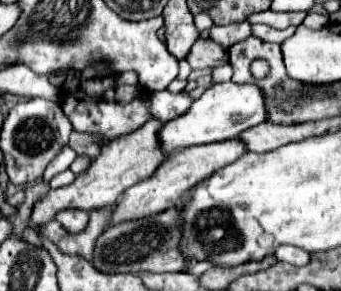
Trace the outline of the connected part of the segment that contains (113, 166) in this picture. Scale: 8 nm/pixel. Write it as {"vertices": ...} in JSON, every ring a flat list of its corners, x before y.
{"vertices":[[148,120,140,130,126,134,124,138,116,138,116,142,108,142,108,146,102,146,100,154,96,160,90,164,90,168,82,174,76,176,76,182,58,190,50,190,36,206,32,212,32,226,36,228,38,224,50,222,58,210,64,208,80,208,80,210,94,210,100,206,112,206,120,200,126,188,134,186,136,182,152,176,156,168,166,160,166,152,160,146,158,140,158,130,164,126,160,120]]}

